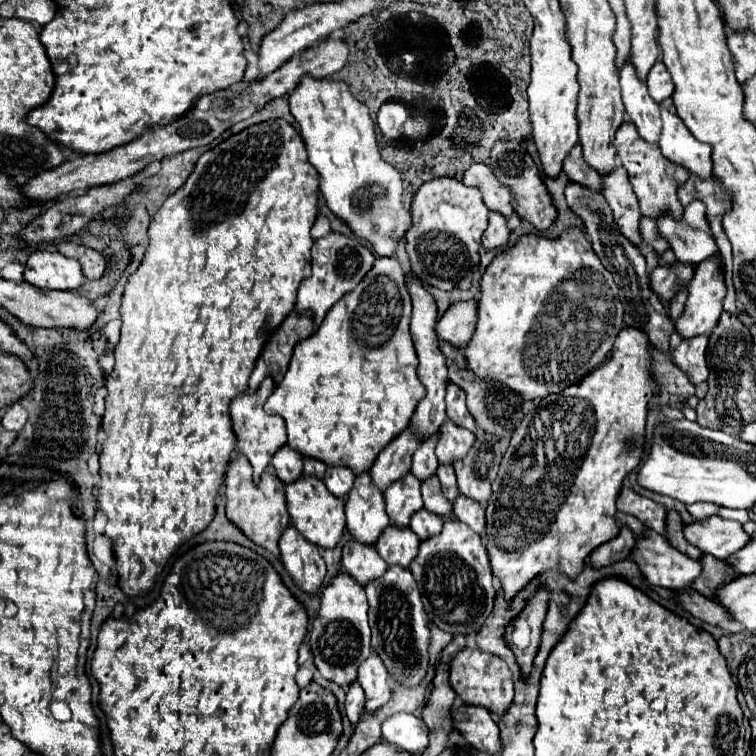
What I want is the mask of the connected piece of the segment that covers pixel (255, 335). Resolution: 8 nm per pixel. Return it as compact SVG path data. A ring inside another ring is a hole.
M285 119L265 121L259 125L253 125L237 135L231 135L227 141L219 143L215 149L203 153L189 175L187 183L179 189L179 193L173 193L167 197L167 201L161 205L161 209L153 215L149 225L149 249L145 253L143 263L139 269L129 277L123 293L121 303L121 339L115 347L115 369L107 377L107 397L105 397L105 415L103 415L103 431L107 433L105 441L101 443L99 451L99 495L97 495L97 511L105 513L107 525L103 529L103 535L109 537L117 575L119 575L119 587L125 595L137 597L145 595L153 589L157 575L165 569L171 555L187 543L193 535L201 533L215 517L215 497L219 493L219 487L223 485L227 465L235 451L235 437L231 429L229 419L229 405L231 401L247 391L249 375L255 367L255 361L259 359L259 353L263 351L263 345L267 343L267 333L271 329L277 329L295 307L297 299L297 287L305 275L311 273L311 245L313 239L309 235L315 219L317 219L317 171L307 161L307 151L301 141L301 135L297 129L293 129Z

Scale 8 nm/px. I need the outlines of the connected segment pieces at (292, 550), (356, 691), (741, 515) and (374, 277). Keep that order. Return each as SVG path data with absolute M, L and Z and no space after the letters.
M287 527L279 541L279 549L281 561L295 585L309 595L319 593L327 573L325 561L321 559L321 551L305 537L301 537L295 527Z
M353 683L347 689L347 697L345 697L345 715L351 721L351 727L357 727L357 721L363 715L363 689L359 683Z
M719 507L717 515L719 515L719 517L723 517L723 519L739 521L739 523L749 521L749 517L747 517L747 509L727 509L727 507Z
M389 257L377 259L355 291L331 307L317 333L295 347L285 379L275 387L267 405L263 405L265 413L285 419L287 445L291 445L291 449L333 467L349 467L355 475L371 469L375 457L409 425L415 405L425 397L425 387L417 377L409 321L411 295L403 281L401 265Z

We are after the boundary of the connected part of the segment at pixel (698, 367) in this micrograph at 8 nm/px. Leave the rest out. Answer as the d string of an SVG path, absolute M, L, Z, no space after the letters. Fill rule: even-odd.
M707 335L685 339L671 353L671 361L689 377L693 385L707 381L707 375L709 375L709 369L705 363L707 341L709 341Z

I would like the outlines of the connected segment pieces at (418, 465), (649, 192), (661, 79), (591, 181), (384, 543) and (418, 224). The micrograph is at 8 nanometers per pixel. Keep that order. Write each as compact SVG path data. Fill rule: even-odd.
M437 435L423 441L421 447L413 455L411 473L415 473L415 477L419 481L425 481L427 477L431 477L437 471L439 463L437 463L437 457L435 457L435 445L437 445Z
M623 123L619 127L617 137L615 137L615 149L617 149L617 157L619 157L621 165L625 167L627 175L629 175L633 191L639 199L641 213L651 219L657 219L663 215L673 215L673 219L679 219L679 215L683 215L683 205L677 199L677 189L687 181L687 177L689 177L687 169L683 169L683 167L675 169L673 163L665 161L659 147L645 143L639 137L635 125L631 125L631 123Z
M657 61L657 63L651 67L649 77L647 77L647 89L649 89L649 95L651 95L657 103L661 103L663 99L667 99L667 97L673 95L673 91L675 91L673 79L671 79L667 67L665 67L661 61Z
M575 145L571 149L571 153L567 155L565 163L563 163L563 171L569 175L571 181L575 183L581 183L583 187L589 187L593 191L603 191L603 183L601 183L601 177L595 175L593 169L589 169L589 165L583 161L581 157L581 147Z
M389 525L381 533L375 549L389 567L391 565L409 567L409 563L417 557L419 543L421 543L419 537L415 537L411 529L399 529L399 527Z
M431 179L419 187L411 203L413 227L409 229L407 255L411 271L427 285L451 291L457 283L479 265L479 249L495 249L509 241L509 229L503 215L485 207L479 189L467 187L455 179ZM489 215L489 227L487 227ZM483 235L483 239L481 239Z

